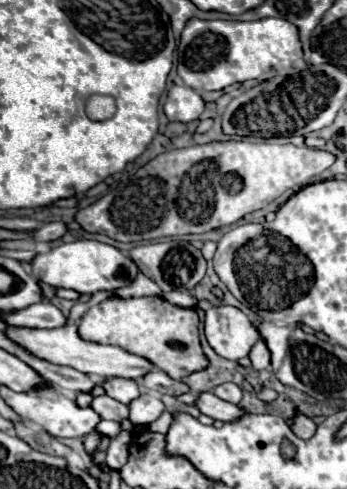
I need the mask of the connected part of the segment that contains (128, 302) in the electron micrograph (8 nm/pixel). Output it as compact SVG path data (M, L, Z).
M164 297L138 299L106 299L94 305L80 321L78 333L86 341L122 347L128 353L150 359L172 379L184 379L196 371L204 371L210 361L204 355L198 339L198 313L194 309L168 303Z

